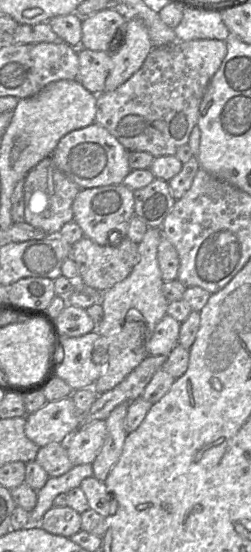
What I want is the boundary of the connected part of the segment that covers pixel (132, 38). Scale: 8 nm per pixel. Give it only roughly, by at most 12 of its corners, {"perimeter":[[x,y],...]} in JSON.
{"perimeter":[[128,17],[111,52],[104,92],[136,71],[153,49],[143,21]]}

